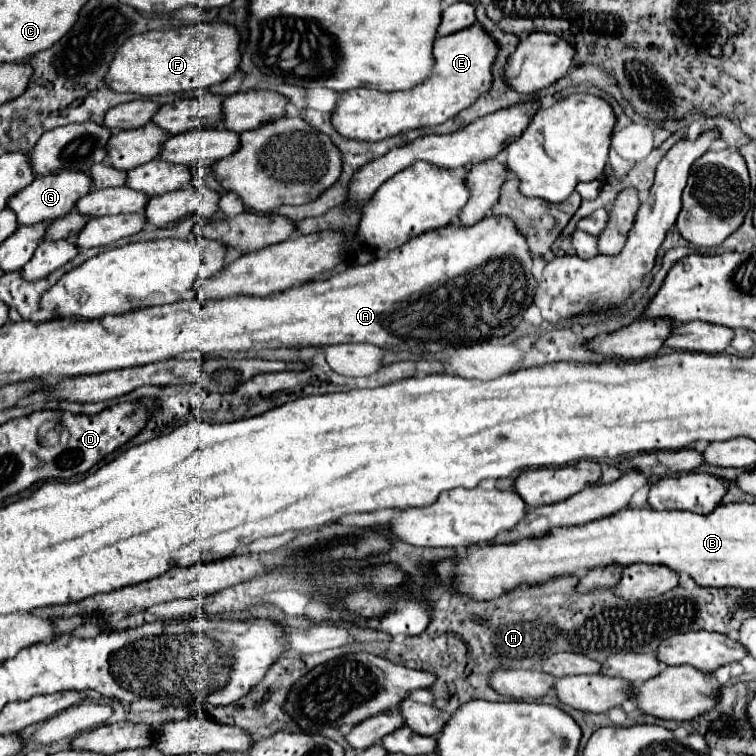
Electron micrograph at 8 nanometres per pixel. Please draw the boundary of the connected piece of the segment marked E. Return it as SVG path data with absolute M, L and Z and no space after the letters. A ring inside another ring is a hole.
M478 26L464 28L450 36L434 40L432 74L410 90L384 94L370 88L354 88L338 94L336 108L332 112L334 130L350 140L380 142L396 136L404 130L438 126L448 118L454 118L460 110L468 108L478 100L480 94L490 90L492 64L498 52L498 44Z

